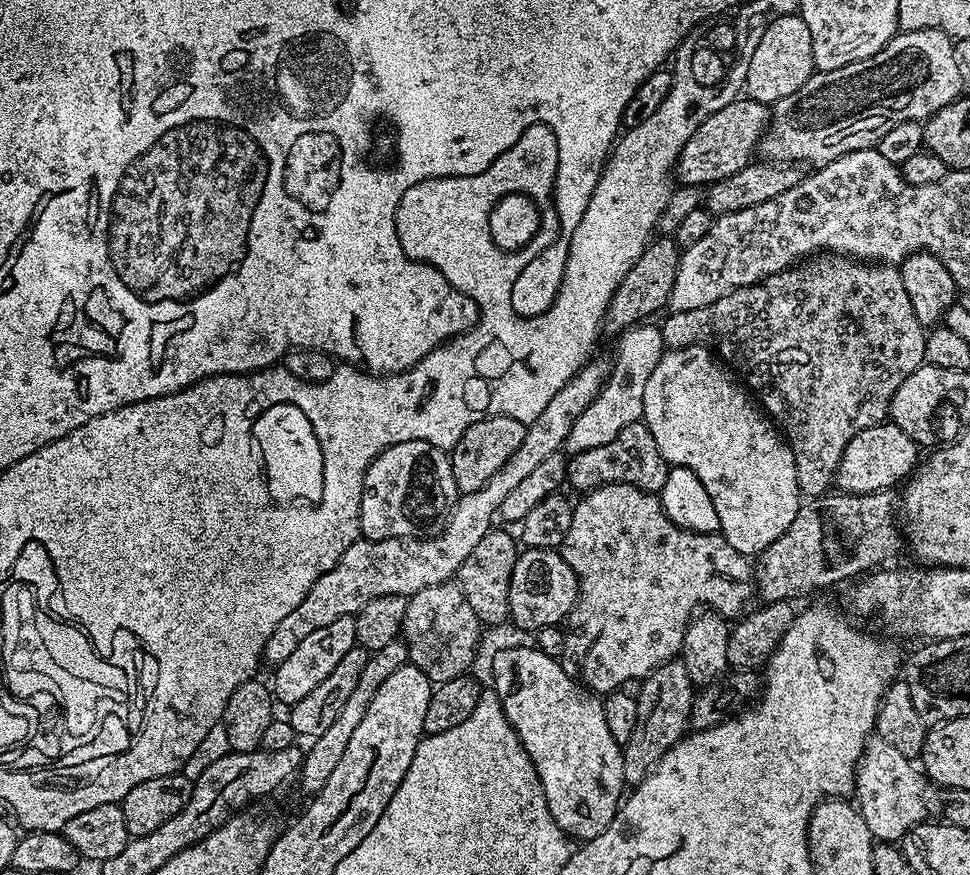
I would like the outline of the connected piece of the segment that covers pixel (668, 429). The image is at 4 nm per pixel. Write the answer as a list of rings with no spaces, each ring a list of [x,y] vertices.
[[[691,344],[689,348],[665,351],[657,359],[646,382],[642,422],[650,434],[654,434],[654,442],[658,442],[658,450],[669,465],[689,468],[698,474],[702,486],[706,486],[706,494],[710,494],[710,502],[714,502],[714,510],[718,510],[720,532],[734,550],[752,558],[755,552],[756,555],[764,553],[788,532],[790,522],[794,522],[798,514],[802,497],[791,444],[761,411],[757,401],[728,375],[729,369],[707,347]]]

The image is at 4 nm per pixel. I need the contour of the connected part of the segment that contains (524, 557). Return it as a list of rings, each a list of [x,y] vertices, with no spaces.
[[[524,548],[517,555],[511,578],[510,620],[520,628],[535,630],[542,626],[560,626],[572,614],[576,599],[580,596],[580,580],[570,566],[560,557],[559,551]]]

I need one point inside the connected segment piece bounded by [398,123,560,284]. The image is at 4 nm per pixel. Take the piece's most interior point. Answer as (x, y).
(438, 221)

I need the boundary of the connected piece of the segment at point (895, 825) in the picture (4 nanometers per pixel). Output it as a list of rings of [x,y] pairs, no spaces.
[[[878,734],[863,745],[854,768],[854,800],[877,841],[903,841],[904,835],[925,819],[924,808],[920,805],[922,776],[917,765],[915,768],[912,764],[915,763],[909,757],[894,750],[894,746]]]

